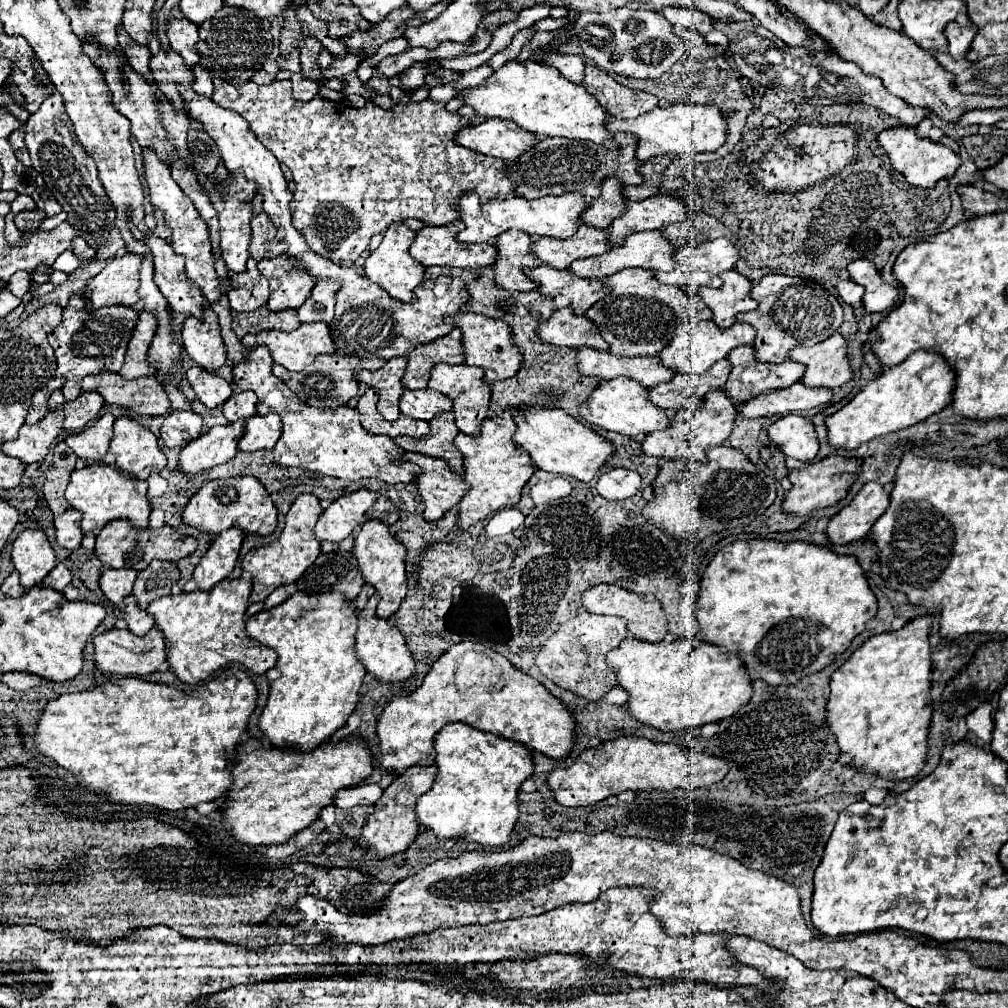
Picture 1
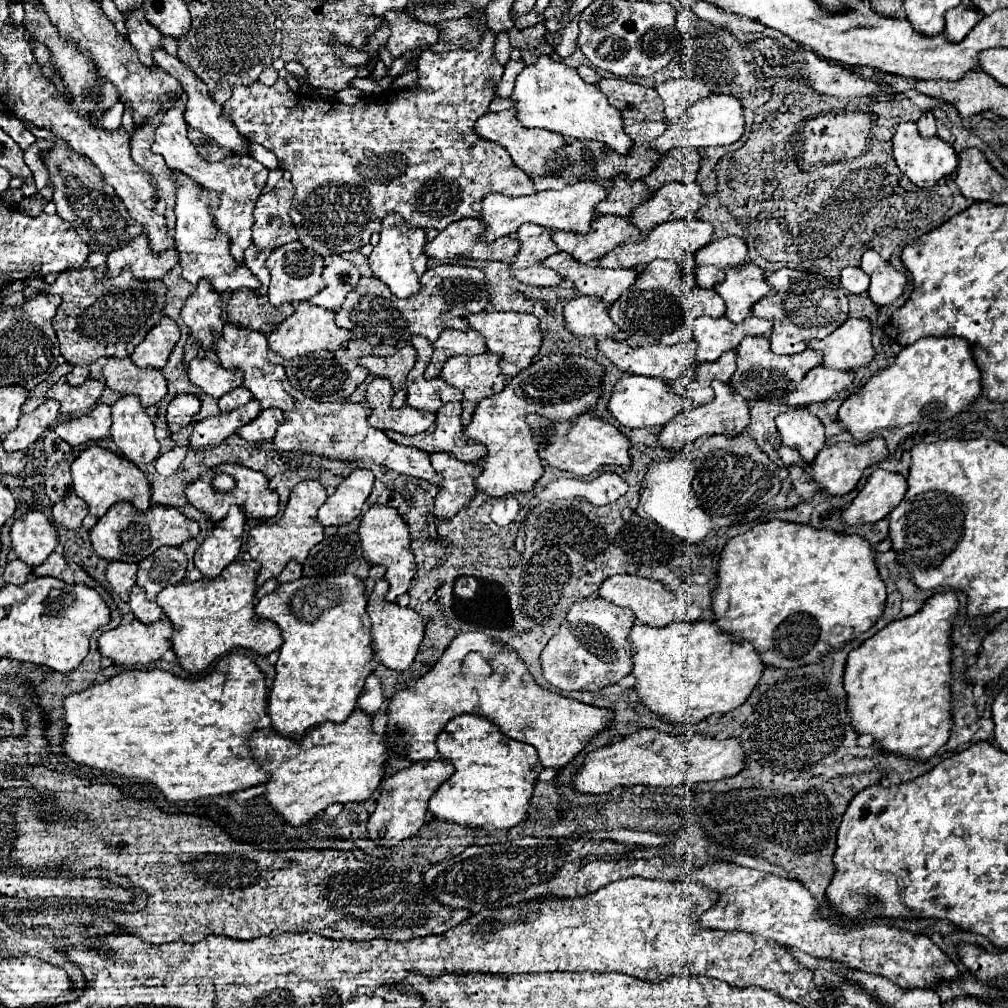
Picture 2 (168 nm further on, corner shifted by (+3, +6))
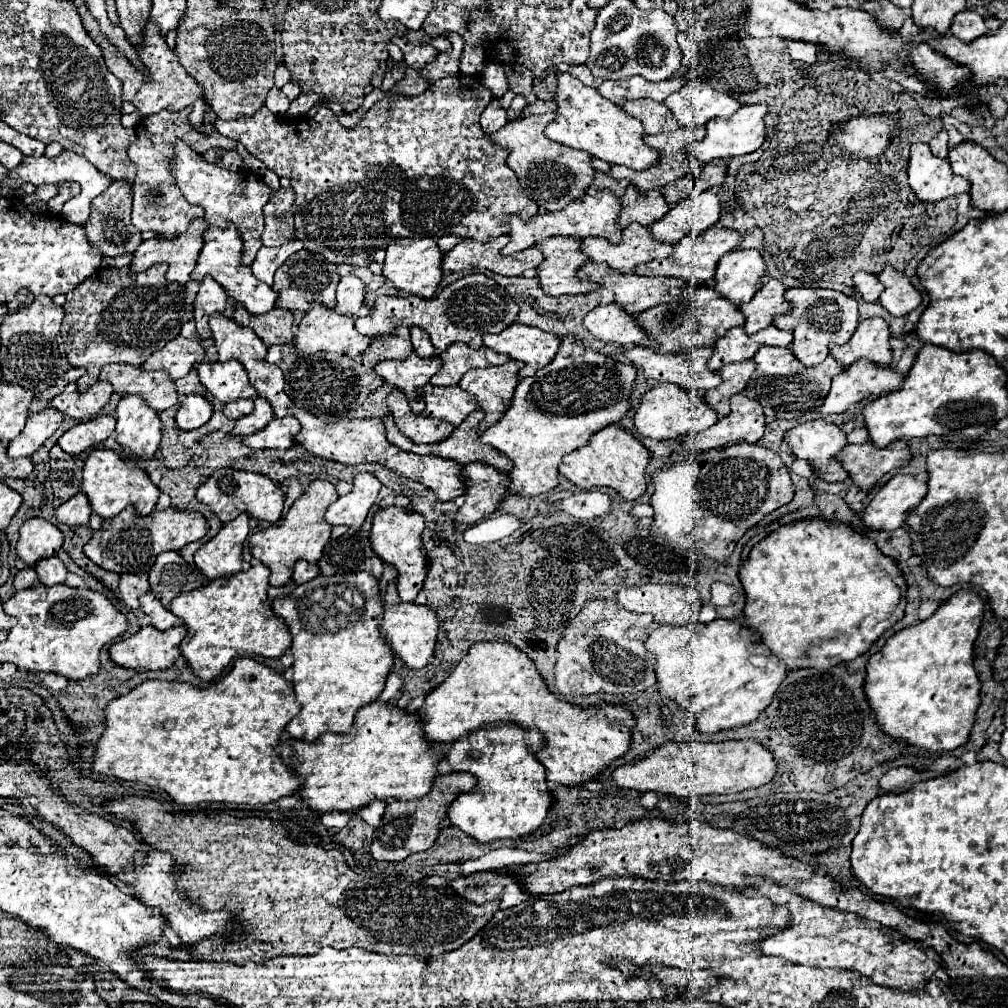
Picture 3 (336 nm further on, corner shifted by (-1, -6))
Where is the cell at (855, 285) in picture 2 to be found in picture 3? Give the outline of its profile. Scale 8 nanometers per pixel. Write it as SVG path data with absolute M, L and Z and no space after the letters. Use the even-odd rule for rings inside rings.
M857 272L853 276L853 282L855 282L855 292L861 294L861 298L865 302L877 302L881 292L883 292L883 284L877 280L875 274L869 274L869 272Z

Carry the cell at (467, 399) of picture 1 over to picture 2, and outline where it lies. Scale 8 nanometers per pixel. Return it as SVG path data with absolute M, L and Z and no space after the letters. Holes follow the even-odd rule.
M485 352L485 354L477 354L477 356L453 356L445 362L445 366L441 370L443 380L447 380L449 384L457 386L463 392L463 416L461 416L463 426L469 424L473 410L481 398L497 394L505 388L505 376L499 368L499 360L501 360L501 356L493 356L491 352Z

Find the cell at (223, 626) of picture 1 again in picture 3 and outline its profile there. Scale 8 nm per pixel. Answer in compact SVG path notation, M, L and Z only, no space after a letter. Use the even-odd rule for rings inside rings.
M253 564L247 572L237 572L229 578L211 582L189 594L179 594L171 600L169 610L183 620L189 634L181 644L181 654L191 666L193 674L201 680L215 680L229 666L231 660L241 656L281 658L291 646L291 632L285 622L273 616L267 602L269 568Z

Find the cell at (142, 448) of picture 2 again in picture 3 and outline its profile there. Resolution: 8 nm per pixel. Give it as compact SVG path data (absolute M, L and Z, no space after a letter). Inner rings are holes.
M123 396L117 406L117 442L123 448L129 448L139 460L151 460L161 442L161 420L155 410L151 410L141 396Z

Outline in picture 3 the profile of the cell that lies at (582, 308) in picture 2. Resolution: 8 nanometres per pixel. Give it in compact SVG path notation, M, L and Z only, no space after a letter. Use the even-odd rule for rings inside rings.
M617 304L597 306L583 318L583 326L603 342L621 344L621 346L635 346L645 340L647 346L655 346L647 340L645 332L633 324L633 316L621 312Z

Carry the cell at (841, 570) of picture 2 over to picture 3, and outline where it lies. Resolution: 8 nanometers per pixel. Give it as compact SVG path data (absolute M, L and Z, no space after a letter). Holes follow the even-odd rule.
M813 518L813 520L803 520L803 522L795 522L789 526L781 526L779 530L771 532L769 536L765 536L759 544L755 544L749 552L747 562L741 566L739 570L739 580L743 584L745 590L745 608L743 608L743 626L759 632L761 642L779 658L787 664L789 670L793 668L831 668L839 662L847 662L853 660L857 656L861 656L863 652L867 652L873 642L887 630L891 628L901 616L903 616L903 606L901 606L901 598L905 594L905 582L901 576L901 570L897 568L897 564L883 556L879 552L879 548L875 546L875 542L867 536L861 536L859 532L855 532L853 528L849 528L843 522L825 522L821 518Z

